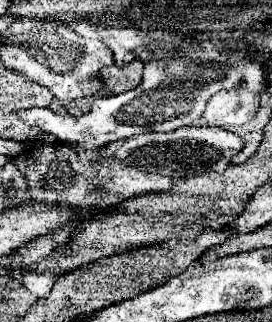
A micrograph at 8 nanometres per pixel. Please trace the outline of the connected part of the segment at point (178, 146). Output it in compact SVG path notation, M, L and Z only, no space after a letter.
M188 124L176 128L172 132L146 132L138 136L130 136L126 140L116 140L114 144L106 144L100 148L100 160L118 158L120 162L140 168L144 172L156 172L162 176L172 176L174 180L182 180L186 176L194 176L198 172L222 172L228 168L234 154L238 154L244 146L244 140L238 134L226 132L214 124Z

